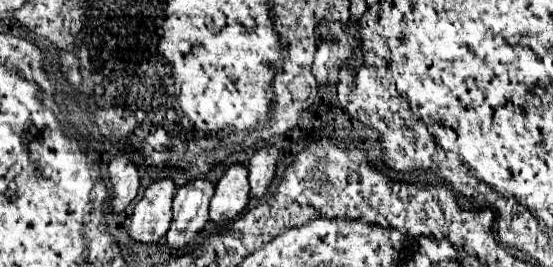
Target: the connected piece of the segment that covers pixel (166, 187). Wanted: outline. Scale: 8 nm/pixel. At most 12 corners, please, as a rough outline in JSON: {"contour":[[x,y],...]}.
{"contour":[[159,178],[137,202],[129,234],[157,242],[171,222],[175,182]]}

